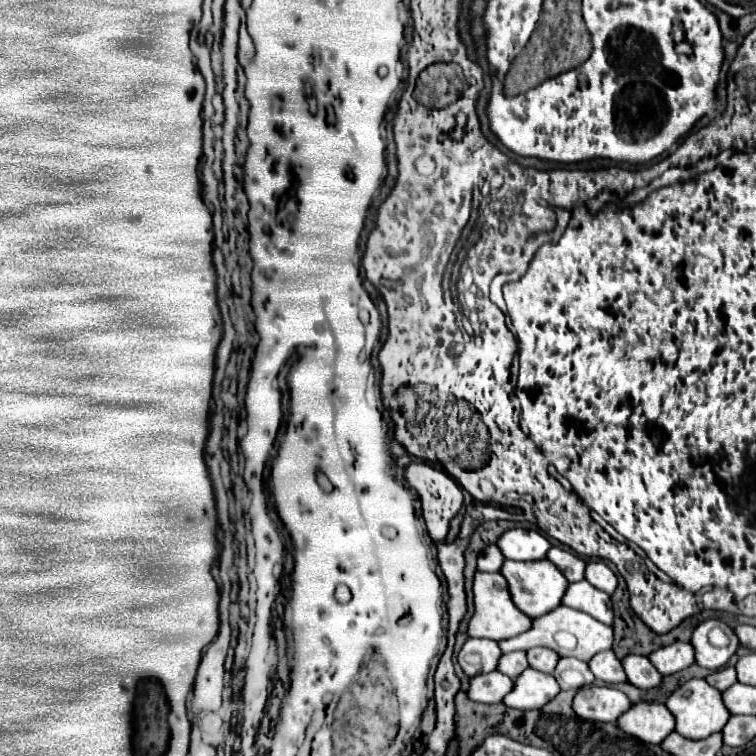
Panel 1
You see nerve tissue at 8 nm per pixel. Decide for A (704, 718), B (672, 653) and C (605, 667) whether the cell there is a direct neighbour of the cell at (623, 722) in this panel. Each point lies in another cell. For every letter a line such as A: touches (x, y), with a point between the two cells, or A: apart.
A: touches (672, 715)
B: apart
C: apart

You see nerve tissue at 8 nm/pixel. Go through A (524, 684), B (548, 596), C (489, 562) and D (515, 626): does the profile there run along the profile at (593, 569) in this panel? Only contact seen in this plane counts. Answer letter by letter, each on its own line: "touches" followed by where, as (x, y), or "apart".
A: apart
B: apart
C: apart
D: apart

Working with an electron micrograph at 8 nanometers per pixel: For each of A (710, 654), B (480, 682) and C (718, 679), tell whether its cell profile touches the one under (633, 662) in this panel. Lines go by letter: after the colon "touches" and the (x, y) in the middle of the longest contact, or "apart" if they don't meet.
A: apart
B: apart
C: apart

